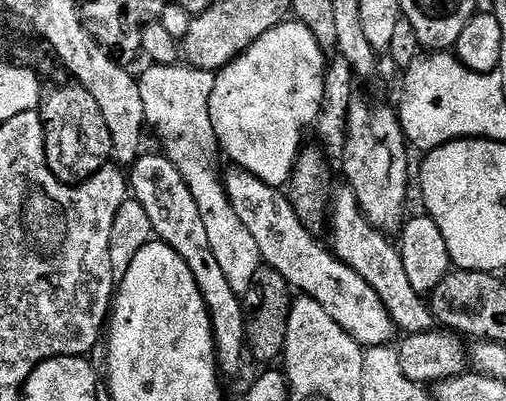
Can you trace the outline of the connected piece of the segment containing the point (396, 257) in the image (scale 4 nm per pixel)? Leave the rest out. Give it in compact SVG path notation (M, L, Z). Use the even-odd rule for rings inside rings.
M342 187L338 193L336 190L331 201L331 225L332 221L332 252L344 265L351 267L359 275L363 275L363 279L367 279L367 283L371 283L371 287L375 287L379 299L383 299L383 303L393 319L394 326L397 326L400 332L402 329L402 334L405 335L434 332L433 310L426 302L425 305L421 302L424 301L422 294L417 293L415 288L411 287L411 282L404 271L400 248L394 242L392 245L389 242L392 240L367 220L352 189Z

